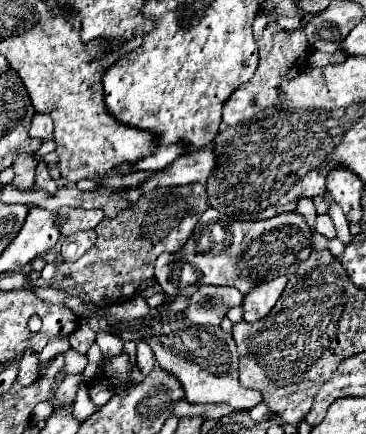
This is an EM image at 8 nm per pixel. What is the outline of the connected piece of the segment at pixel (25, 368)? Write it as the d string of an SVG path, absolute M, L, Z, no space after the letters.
M24 353L18 367L18 383L20 385L32 385L38 379L38 355L36 353Z

